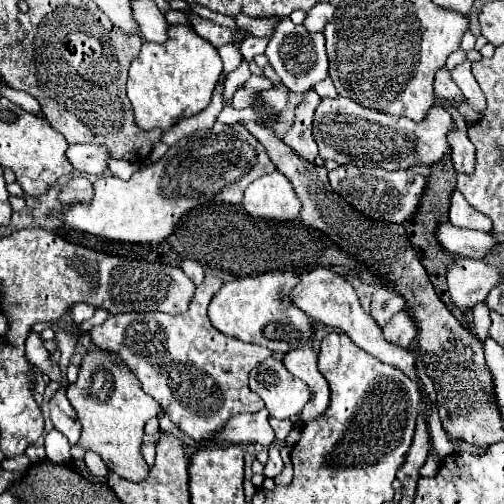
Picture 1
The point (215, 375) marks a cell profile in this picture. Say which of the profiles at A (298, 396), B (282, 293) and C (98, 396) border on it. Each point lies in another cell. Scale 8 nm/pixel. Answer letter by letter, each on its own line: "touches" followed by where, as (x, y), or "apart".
A: touches (249, 385)
B: touches (228, 334)
C: touches (135, 376)

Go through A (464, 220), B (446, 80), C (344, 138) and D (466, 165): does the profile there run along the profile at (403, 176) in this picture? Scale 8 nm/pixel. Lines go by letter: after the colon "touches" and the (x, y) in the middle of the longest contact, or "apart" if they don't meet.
A: apart
B: apart
C: touches (374, 167)
D: apart

